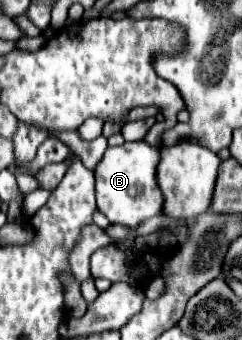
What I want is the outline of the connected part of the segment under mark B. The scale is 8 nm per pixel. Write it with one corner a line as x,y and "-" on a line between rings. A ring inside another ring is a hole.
146,141
108,147
102,161
96,167
98,211
104,213
110,223
124,225
128,229
138,229
146,219
160,215
164,209
164,195
156,181
158,163
160,163
160,149

